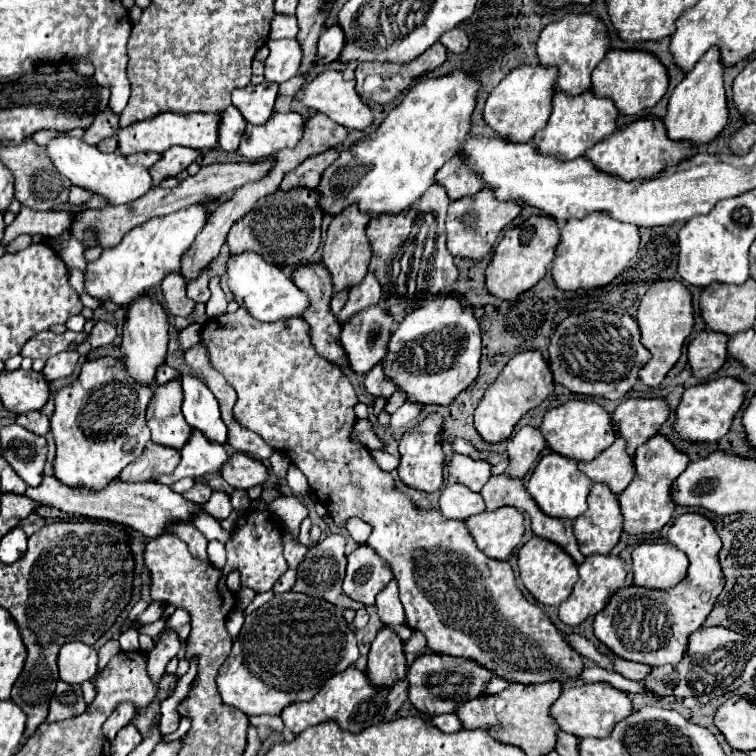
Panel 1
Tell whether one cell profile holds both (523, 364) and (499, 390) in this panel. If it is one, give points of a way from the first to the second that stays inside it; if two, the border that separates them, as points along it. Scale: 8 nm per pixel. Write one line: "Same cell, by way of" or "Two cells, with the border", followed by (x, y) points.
Same cell, by way of (524, 373), (526, 384)

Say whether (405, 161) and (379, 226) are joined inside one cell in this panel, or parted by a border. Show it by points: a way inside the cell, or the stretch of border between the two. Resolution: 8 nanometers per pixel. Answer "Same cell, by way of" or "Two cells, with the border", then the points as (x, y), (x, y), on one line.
Two cells, with the border (371, 216), (404, 212), (410, 205), (419, 201), (420, 197), (435, 182)

